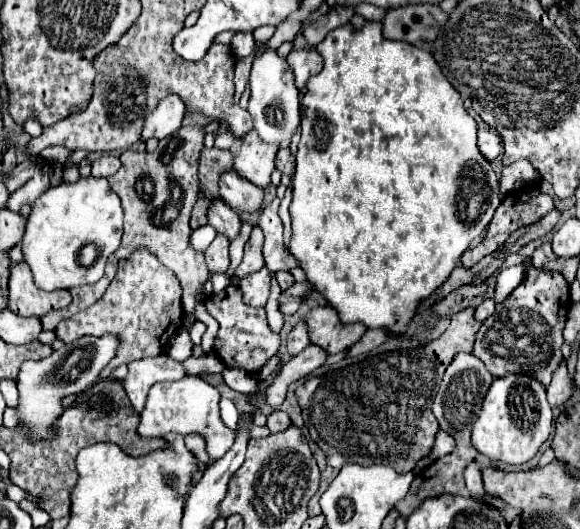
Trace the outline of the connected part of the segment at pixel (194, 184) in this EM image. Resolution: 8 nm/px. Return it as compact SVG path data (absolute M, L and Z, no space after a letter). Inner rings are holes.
M184 125L180 127L174 135L162 139L158 143L158 149L148 153L148 151L122 151L120 161L122 167L108 179L110 187L120 195L122 199L122 207L124 207L124 235L122 235L122 245L120 249L108 259L106 265L106 273L104 277L94 283L94 285L80 285L70 289L72 293L72 303L64 309L56 309L50 311L48 315L42 317L42 327L44 329L56 329L56 325L62 319L68 319L72 315L76 315L78 311L90 307L92 303L96 303L106 287L110 285L110 281L116 275L116 267L120 259L130 259L134 251L138 249L148 249L152 251L152 255L156 255L156 259L160 259L160 263L164 263L168 269L172 269L172 273L178 277L178 281L182 283L182 305L186 313L194 313L194 299L196 299L196 291L198 287L210 279L204 255L194 251L188 243L188 235L190 235L190 213L192 207L196 205L198 193L200 193L200 181L198 181L198 159L200 159L200 151L204 147L204 127L202 125ZM172 203L180 203L176 217L168 217L168 205Z

